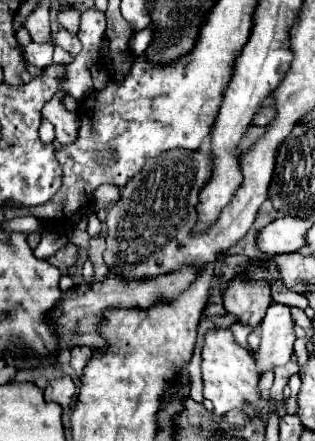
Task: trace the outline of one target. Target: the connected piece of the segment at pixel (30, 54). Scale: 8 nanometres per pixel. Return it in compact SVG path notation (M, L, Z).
M31 42L25 50L23 50L23 56L27 62L35 64L37 68L45 68L49 66L53 60L53 44L37 44L37 42Z

